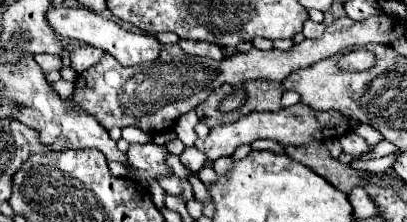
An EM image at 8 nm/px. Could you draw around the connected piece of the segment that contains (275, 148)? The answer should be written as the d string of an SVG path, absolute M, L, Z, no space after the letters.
M255 140L251 144L253 150L269 150L269 152L275 152L275 154L283 154L285 150L277 144L277 142L271 142L271 140Z

